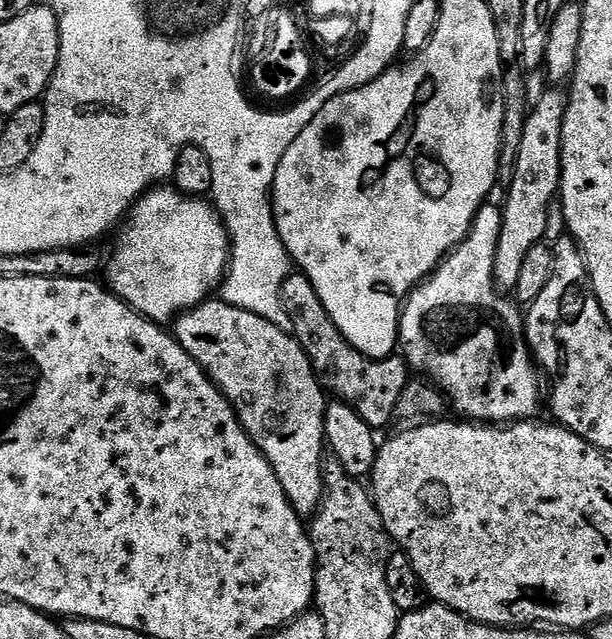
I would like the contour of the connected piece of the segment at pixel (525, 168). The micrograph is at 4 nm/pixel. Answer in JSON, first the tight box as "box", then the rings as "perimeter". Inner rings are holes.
{"box":[493,88,569,292],"perimeter":[[[545,88],[538,94],[541,95],[538,98],[536,95],[527,116],[527,124],[523,128],[523,141],[519,144],[519,156],[513,165],[513,179],[509,187],[507,187],[506,194],[509,195],[506,196],[505,202],[503,201],[501,235],[499,236],[499,248],[495,252],[495,268],[493,269],[493,279],[498,290],[502,292],[516,291],[519,284],[521,266],[524,263],[527,252],[531,252],[531,248],[535,248],[535,244],[539,244],[546,237],[544,234],[549,230],[549,209],[552,206],[554,209],[561,189],[563,120],[565,119],[569,100],[566,91],[561,88]]]}

